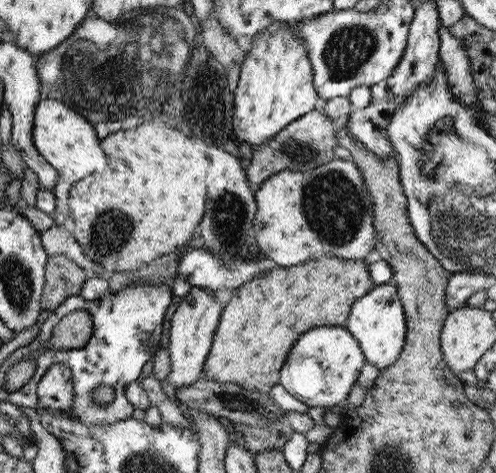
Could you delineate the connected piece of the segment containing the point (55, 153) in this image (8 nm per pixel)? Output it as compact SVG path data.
M40 99L34 110L32 139L39 154L58 172L55 186L57 208L52 214L55 225L69 227L70 210L67 200L73 187L91 174L102 172L109 165L109 158L103 150L102 139L97 137L95 127L78 111L59 99Z

